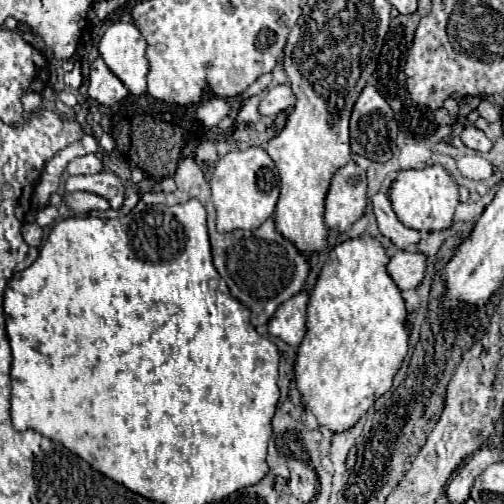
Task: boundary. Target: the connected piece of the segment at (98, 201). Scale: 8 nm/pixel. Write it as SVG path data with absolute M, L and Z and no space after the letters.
M77 191L77 193L69 193L63 197L67 209L73 213L73 215L85 215L89 211L107 211L109 209L109 203L95 195L95 193L83 193L83 191Z

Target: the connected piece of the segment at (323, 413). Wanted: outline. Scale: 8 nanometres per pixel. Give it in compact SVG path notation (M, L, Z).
M359 235L345 239L333 247L317 285L307 305L307 333L299 345L295 375L297 387L303 395L303 405L311 409L321 427L333 433L341 433L353 427L359 417L391 387L391 381L409 349L409 331L405 327L407 309L401 297L401 289L387 273L387 249L379 239L371 235Z

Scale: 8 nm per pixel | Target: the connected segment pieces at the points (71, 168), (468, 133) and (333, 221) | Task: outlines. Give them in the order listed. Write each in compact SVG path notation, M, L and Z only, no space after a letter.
M83 155L67 165L69 175L93 175L99 171L103 171L103 163L97 155Z
M467 125L461 133L461 141L465 147L473 149L473 151L479 151L479 153L487 153L491 149L491 141L487 139L487 135L483 131L479 131L477 127L473 125Z
M353 161L339 167L331 179L325 197L325 225L343 233L361 215L367 205L367 175Z

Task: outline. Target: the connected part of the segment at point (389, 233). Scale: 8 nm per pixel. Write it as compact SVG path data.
M379 191L373 197L373 211L375 211L381 235L387 237L395 245L397 251L409 251L421 241L421 233L419 231L405 227L397 219L397 215L395 215L395 211L391 207L391 201L389 201L389 197L383 191Z

